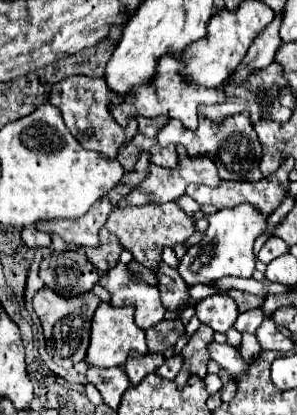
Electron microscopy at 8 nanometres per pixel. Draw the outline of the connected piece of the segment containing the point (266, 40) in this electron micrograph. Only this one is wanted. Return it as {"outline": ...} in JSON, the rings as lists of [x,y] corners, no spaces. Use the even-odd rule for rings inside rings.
{"outline":[[[275,17],[275,21],[265,27],[265,33],[261,33],[261,35],[253,41],[253,45],[251,45],[251,49],[247,51],[243,63],[241,63],[241,65],[235,69],[235,73],[233,73],[233,81],[235,81],[235,83],[245,81],[253,71],[265,69],[269,63],[273,63],[275,51],[277,51],[277,47],[281,45],[279,27],[281,27],[281,17]]]}

